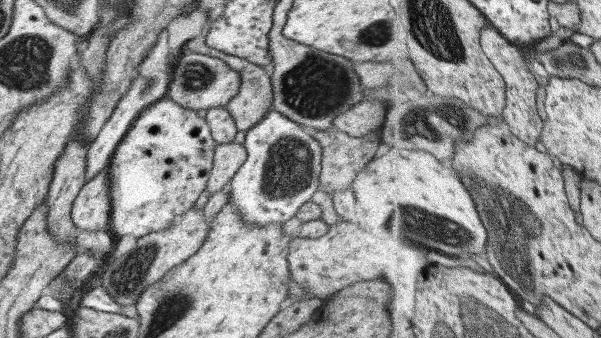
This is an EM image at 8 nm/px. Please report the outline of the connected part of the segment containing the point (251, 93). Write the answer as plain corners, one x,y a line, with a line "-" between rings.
205,30
203,34
200,34
197,38
194,38
193,40
187,42
187,44
184,44
183,52
206,54
207,56
220,58
233,68
233,70
240,72
241,86
239,88
239,93
237,93
237,97
231,99
231,101
229,101
224,107
231,113
231,116
236,124
236,129
239,132
247,132
260,120
264,119
264,116
270,110
270,106
272,106
272,100
270,99
272,97
273,88
270,79
271,73
262,66
249,62
247,59
227,54
226,52
211,48
210,46
205,46
205,34
207,34
207,30

